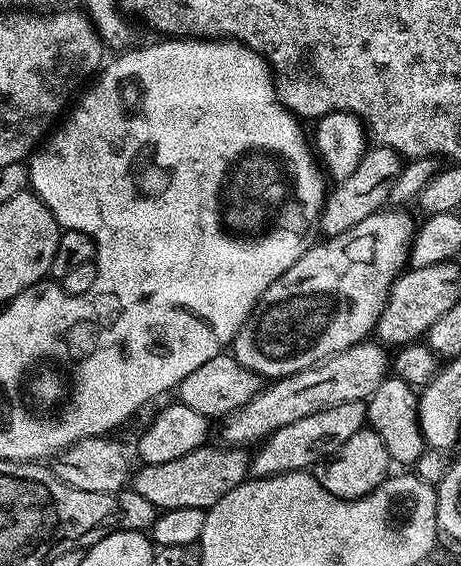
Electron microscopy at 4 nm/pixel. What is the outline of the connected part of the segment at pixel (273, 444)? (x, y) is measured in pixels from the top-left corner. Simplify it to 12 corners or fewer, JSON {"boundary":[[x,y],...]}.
{"boundary":[[360,401],[279,427],[256,446],[254,478],[333,456],[367,421]]}

